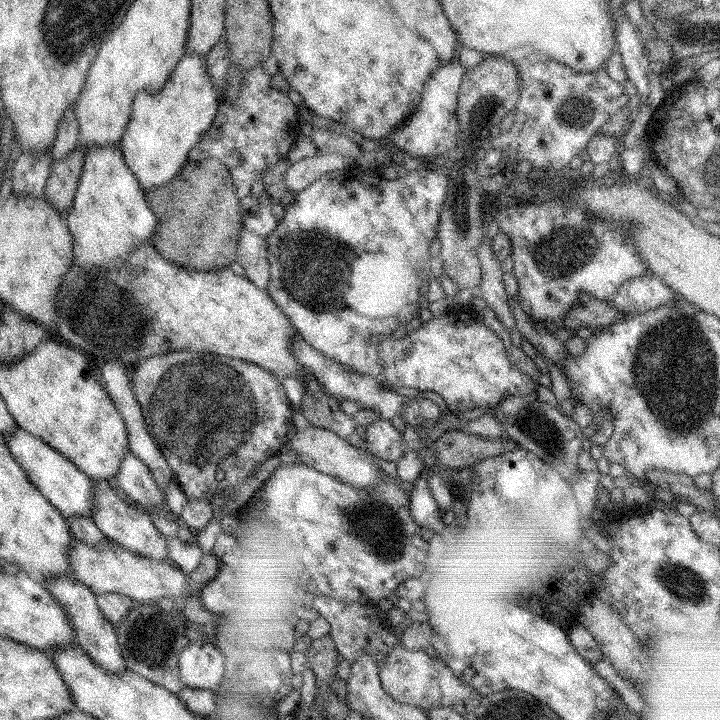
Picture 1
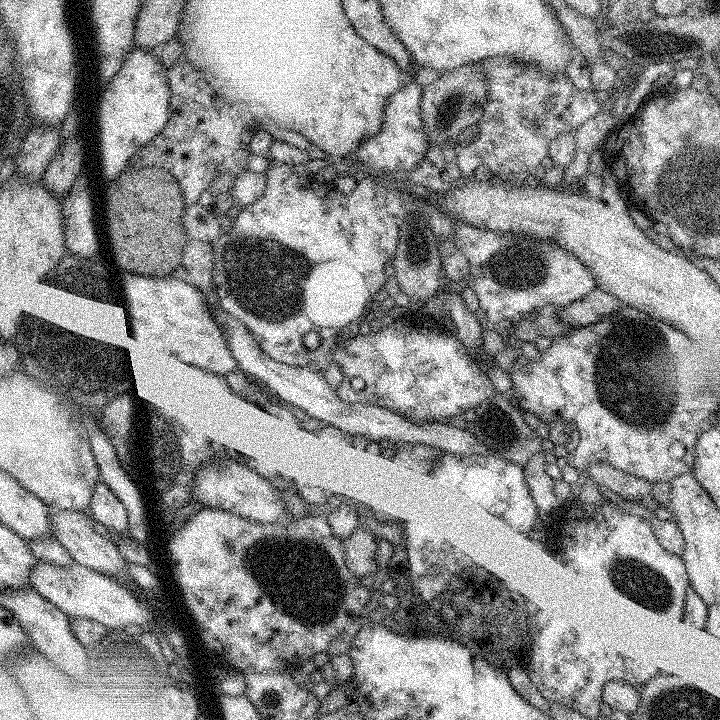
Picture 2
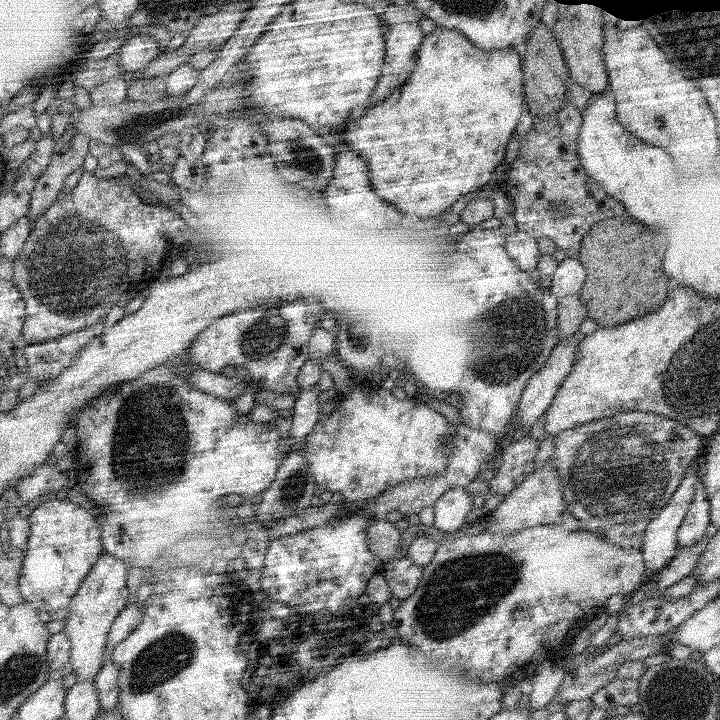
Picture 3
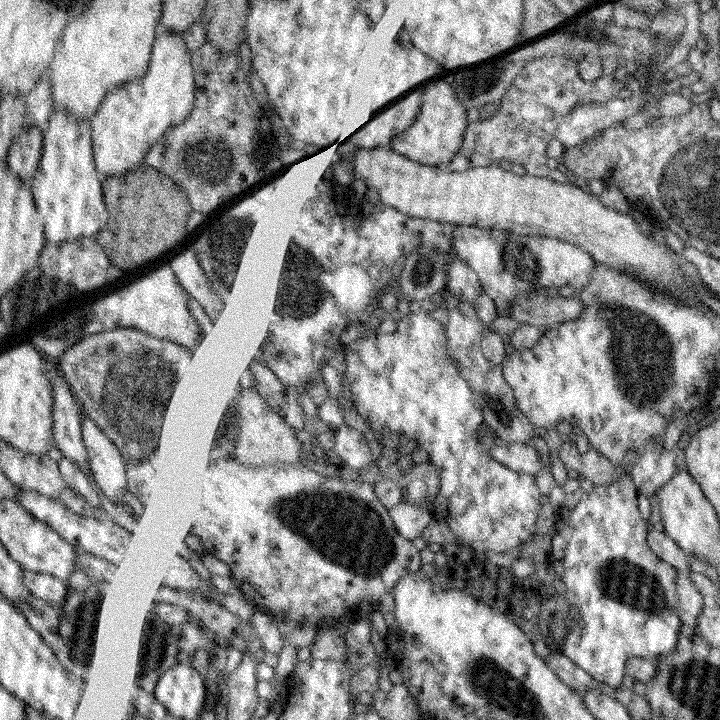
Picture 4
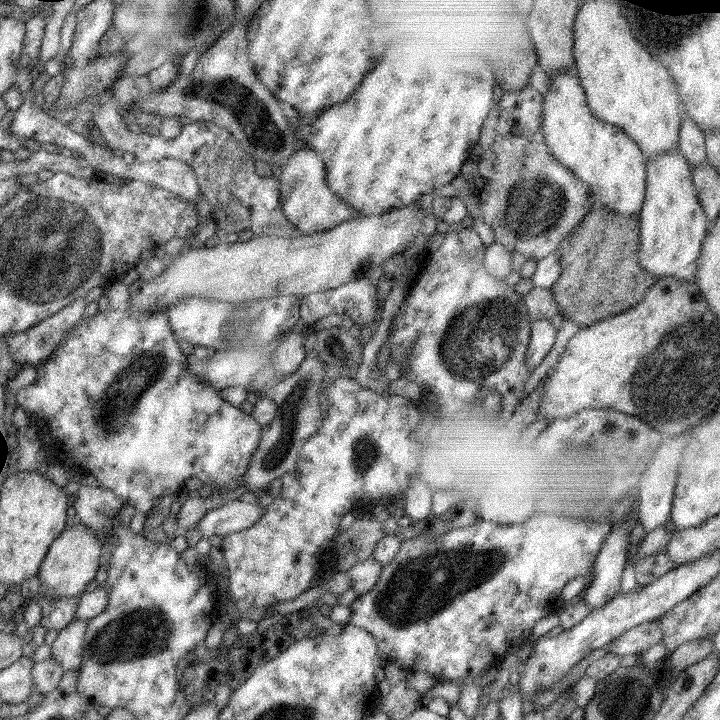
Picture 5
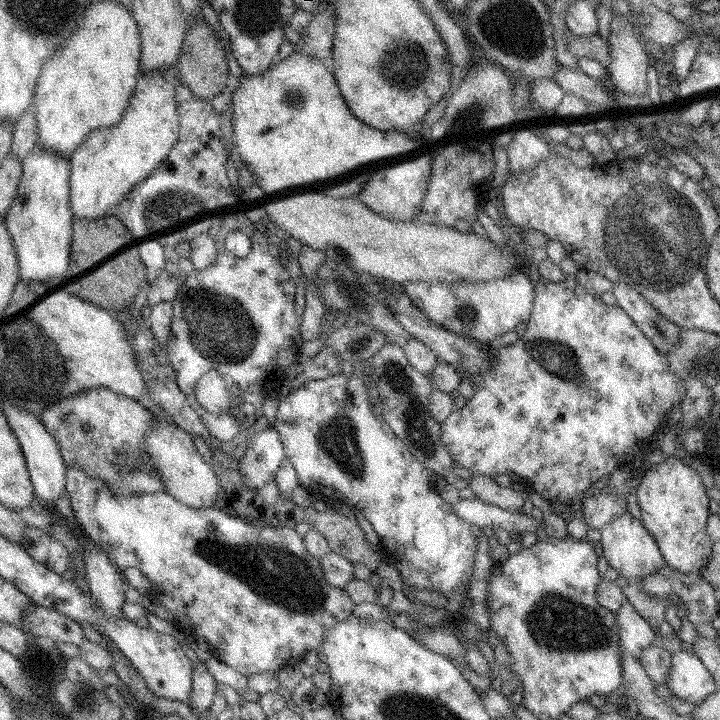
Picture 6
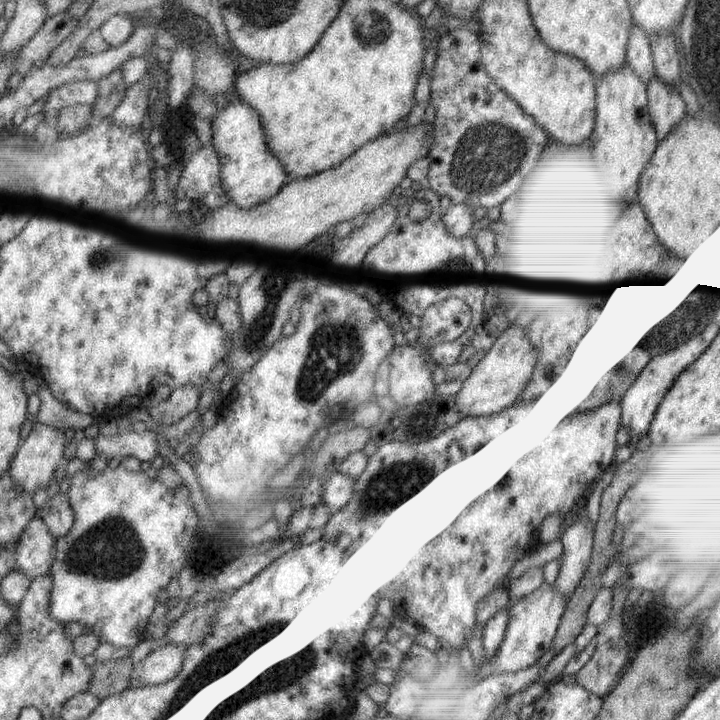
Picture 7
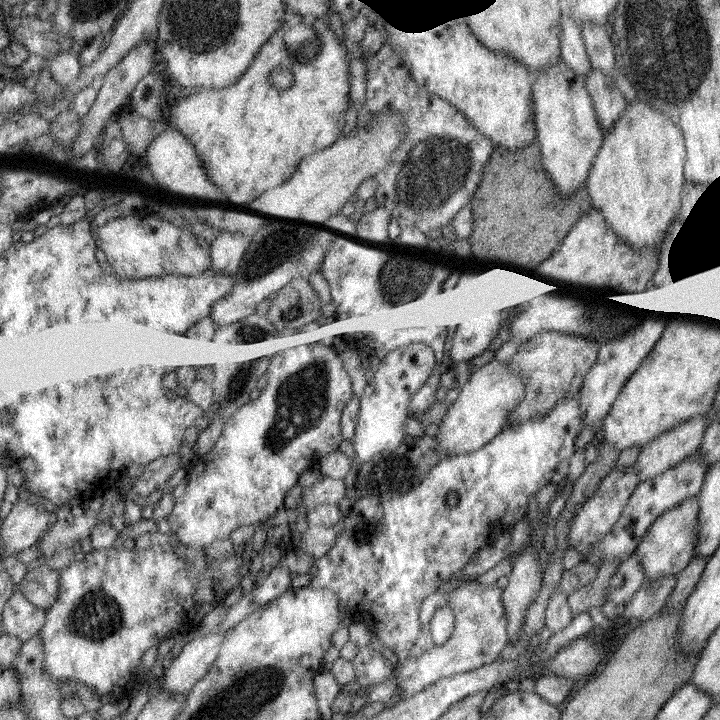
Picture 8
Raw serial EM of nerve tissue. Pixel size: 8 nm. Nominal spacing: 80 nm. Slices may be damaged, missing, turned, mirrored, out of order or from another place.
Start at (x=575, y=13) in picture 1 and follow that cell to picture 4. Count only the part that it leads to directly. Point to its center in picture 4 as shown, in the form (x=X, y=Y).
(x=459, y=3)

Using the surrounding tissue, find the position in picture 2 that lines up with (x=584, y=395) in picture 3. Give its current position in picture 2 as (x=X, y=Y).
(x=184, y=338)

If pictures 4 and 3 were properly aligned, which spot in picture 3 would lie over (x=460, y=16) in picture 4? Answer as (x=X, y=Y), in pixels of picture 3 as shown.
(x=327, y=68)

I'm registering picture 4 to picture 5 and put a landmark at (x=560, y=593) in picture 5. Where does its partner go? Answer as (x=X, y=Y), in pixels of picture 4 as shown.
(x=205, y=534)

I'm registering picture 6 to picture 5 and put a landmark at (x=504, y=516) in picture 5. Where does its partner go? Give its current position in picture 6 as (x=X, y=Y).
(x=199, y=504)

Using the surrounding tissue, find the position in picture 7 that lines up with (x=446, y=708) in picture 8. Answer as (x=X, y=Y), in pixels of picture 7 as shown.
(x=492, y=711)

